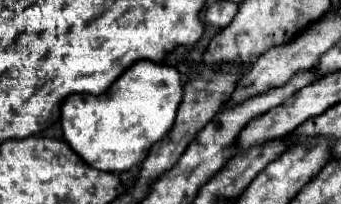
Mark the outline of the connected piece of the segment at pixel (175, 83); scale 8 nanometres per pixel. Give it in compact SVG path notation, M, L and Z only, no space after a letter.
M141 59L133 63L103 95L69 95L63 101L63 139L87 165L99 171L129 171L143 163L153 143L167 137L181 97L181 75L175 67Z

